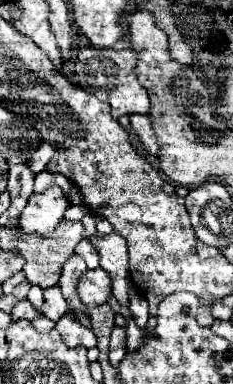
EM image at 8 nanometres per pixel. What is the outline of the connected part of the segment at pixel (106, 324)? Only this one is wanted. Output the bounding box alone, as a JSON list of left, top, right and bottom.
[87,303,115,363]

